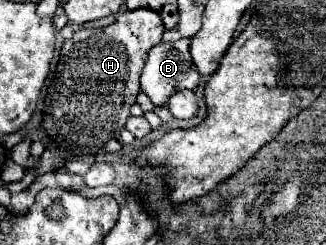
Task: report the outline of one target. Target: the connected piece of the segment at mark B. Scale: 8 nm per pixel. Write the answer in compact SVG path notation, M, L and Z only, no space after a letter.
M178 40L178 42L161 42L154 46L148 54L148 62L142 70L142 92L152 100L154 106L168 106L168 98L180 90L196 90L200 84L200 72L196 70L190 52L188 52L190 40Z

